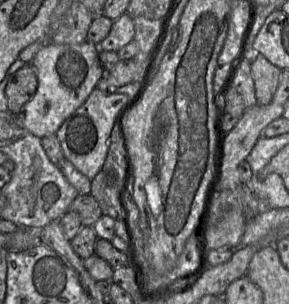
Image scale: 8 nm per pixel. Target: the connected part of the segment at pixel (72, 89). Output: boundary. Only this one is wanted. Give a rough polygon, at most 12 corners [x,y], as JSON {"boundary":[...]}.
{"boundary":[[49,43],[38,86],[16,116],[54,135],[106,74],[98,46]]}

